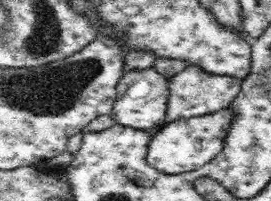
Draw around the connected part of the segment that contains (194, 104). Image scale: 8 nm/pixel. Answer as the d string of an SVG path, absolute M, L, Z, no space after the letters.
M190 64L189 67L182 69L181 73L177 73L173 78L169 79L168 87L170 95L167 103L167 114L163 122L147 130L152 136L165 124L173 123L173 121L218 113L221 112L221 109L229 108L235 97L240 93L242 80L230 76L215 75L206 72L201 66Z

